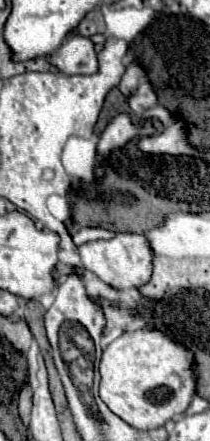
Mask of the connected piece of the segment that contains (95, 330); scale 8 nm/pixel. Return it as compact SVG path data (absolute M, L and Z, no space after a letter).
M71 272L71 274L63 276L63 282L57 286L55 302L53 302L53 306L45 314L45 326L49 326L49 322L51 322L51 326L61 326L65 320L75 320L75 322L83 324L91 338L103 338L103 330L105 330L103 308L87 294L83 278L77 276L77 272Z

